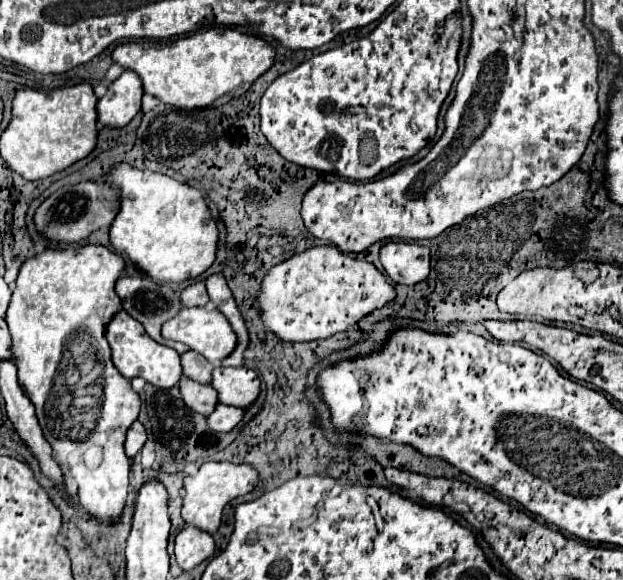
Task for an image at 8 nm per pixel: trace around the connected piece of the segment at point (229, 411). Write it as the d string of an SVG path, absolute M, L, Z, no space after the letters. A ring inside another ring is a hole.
M217 404L215 412L211 416L207 416L207 424L215 432L231 432L243 420L243 416L245 416L245 410L241 410L241 408Z

